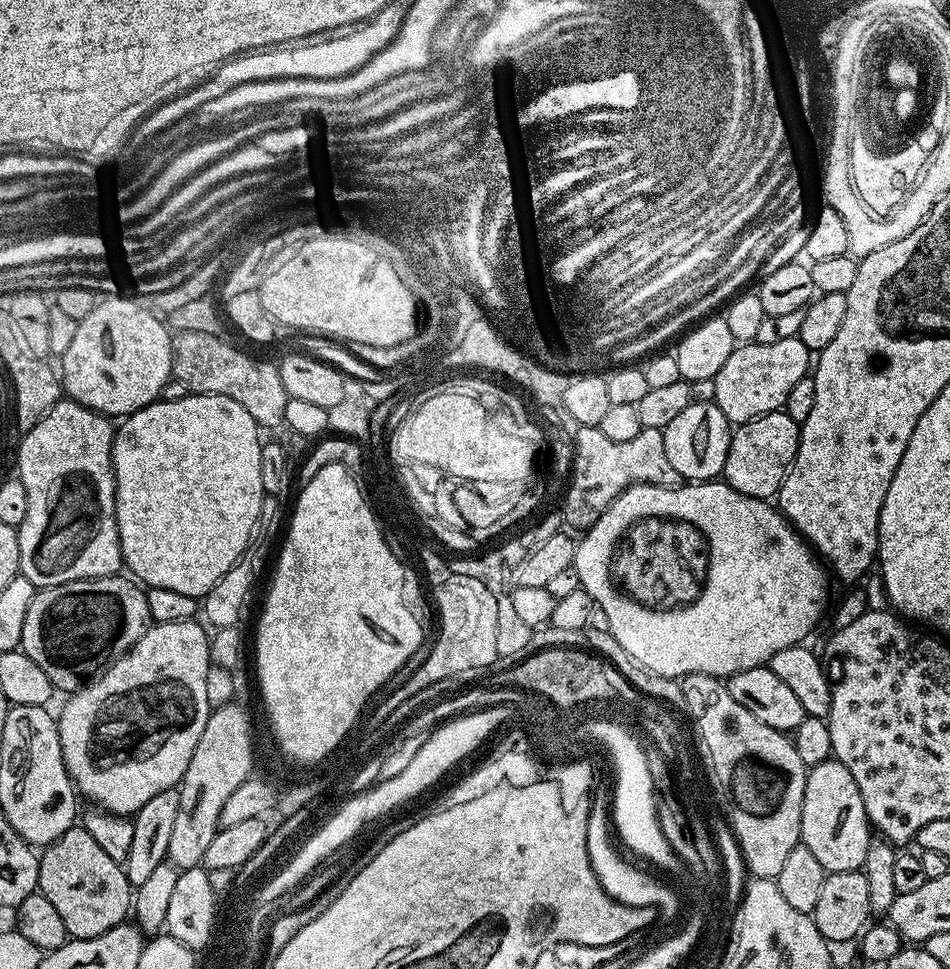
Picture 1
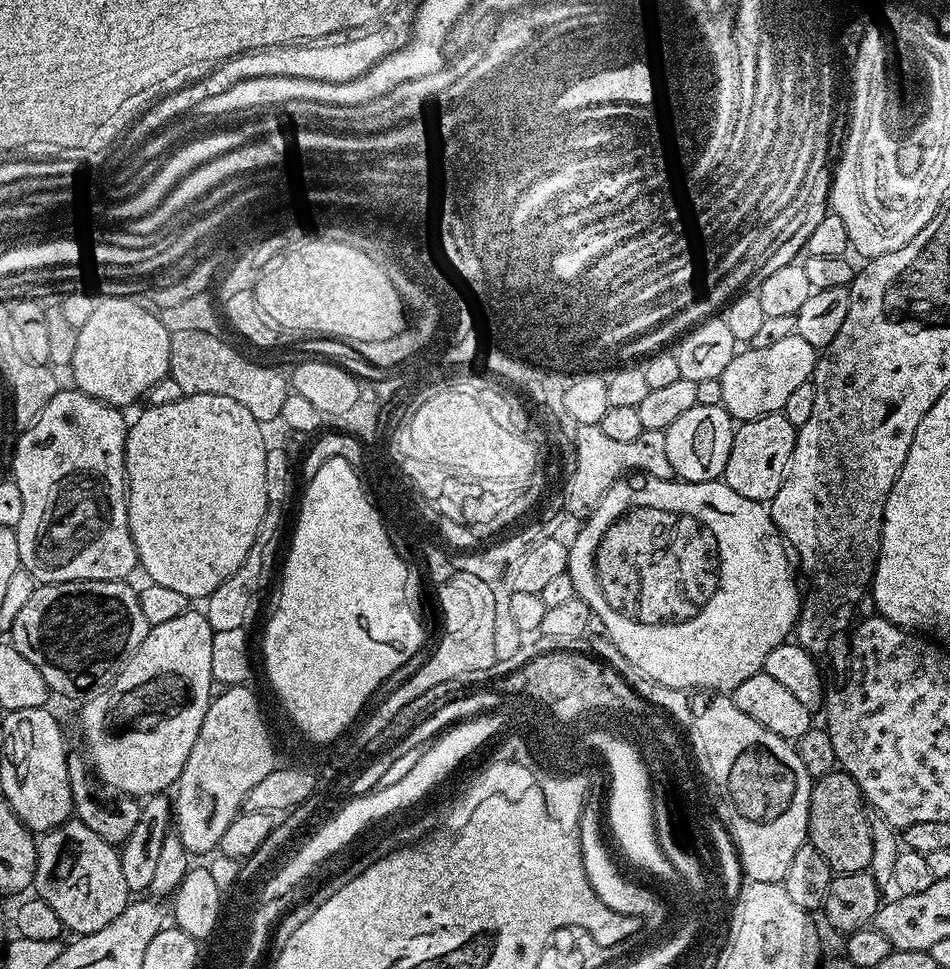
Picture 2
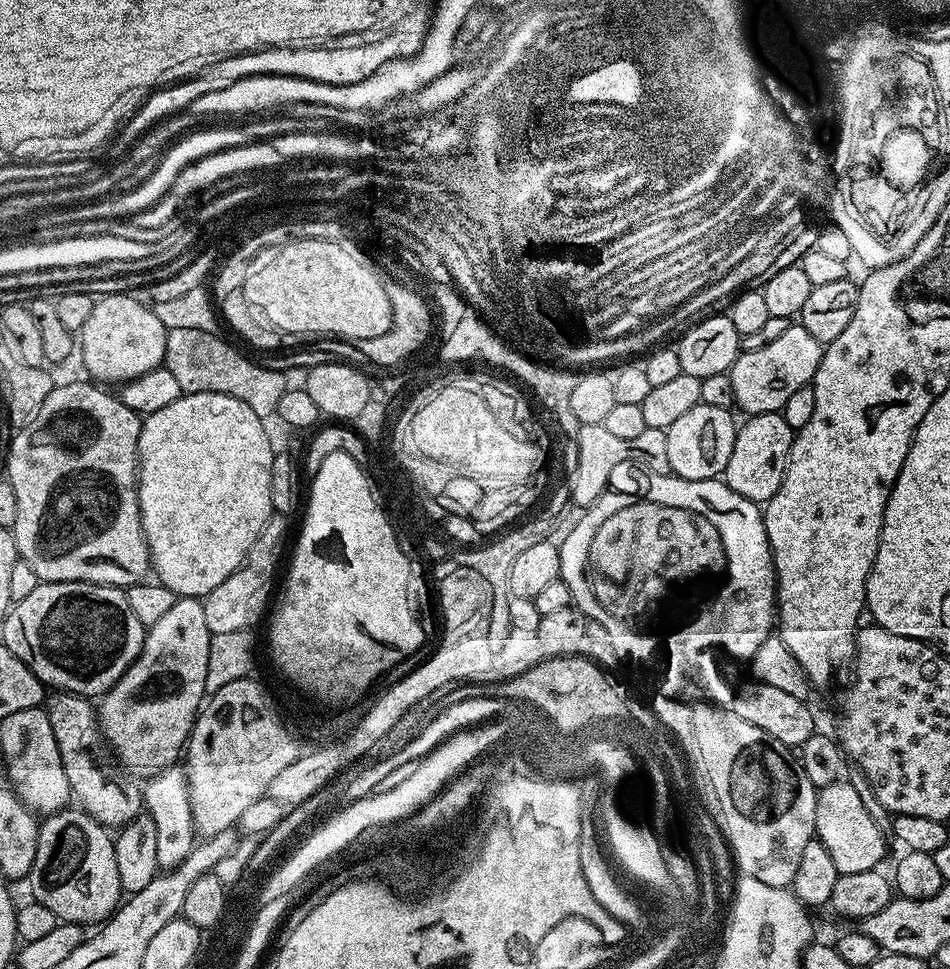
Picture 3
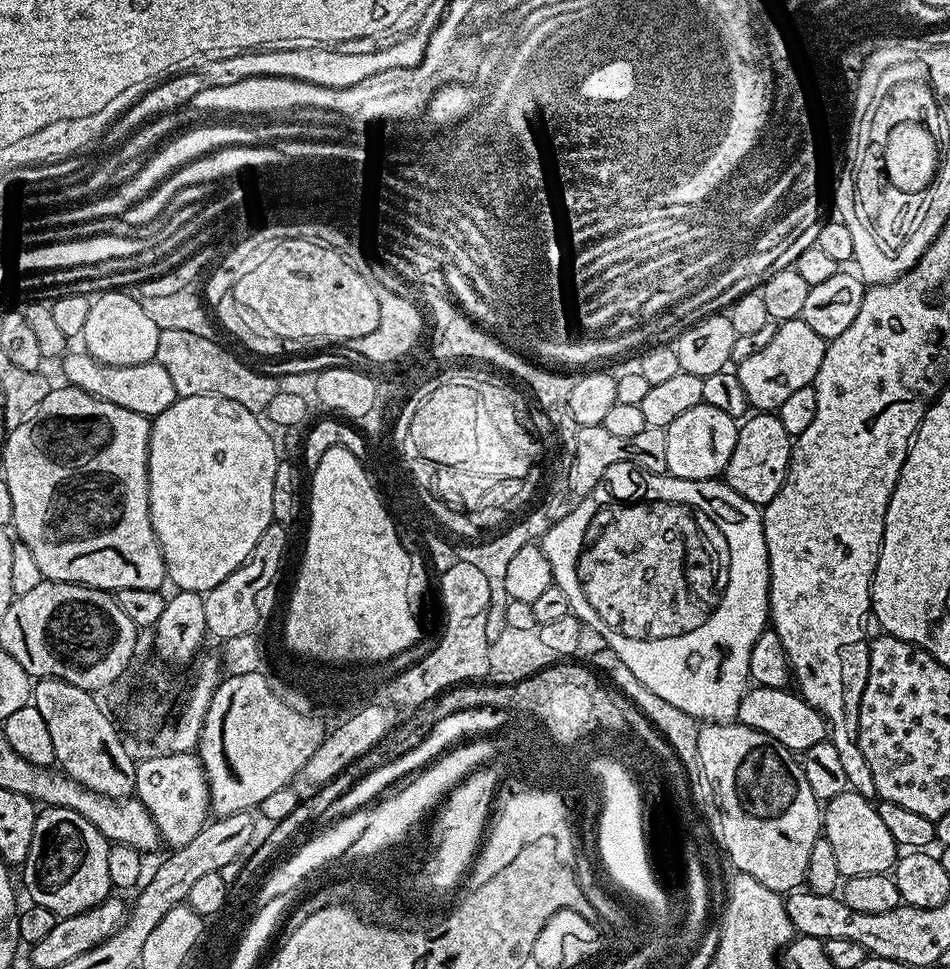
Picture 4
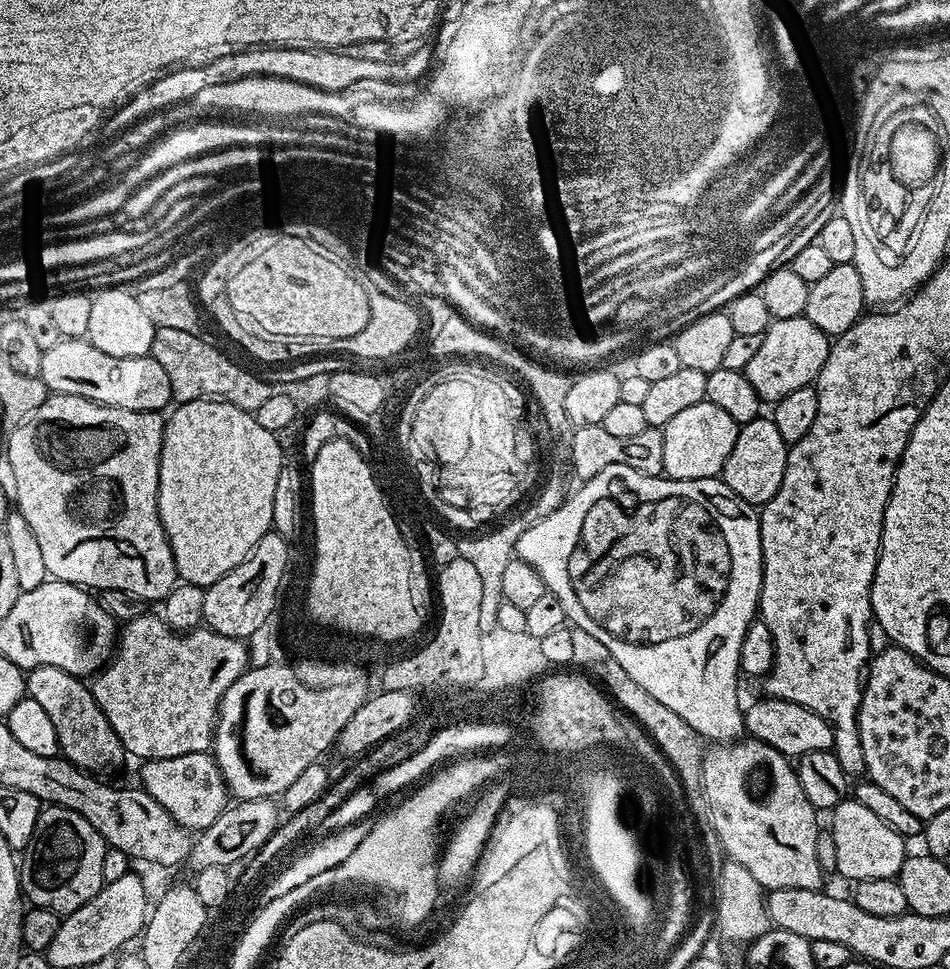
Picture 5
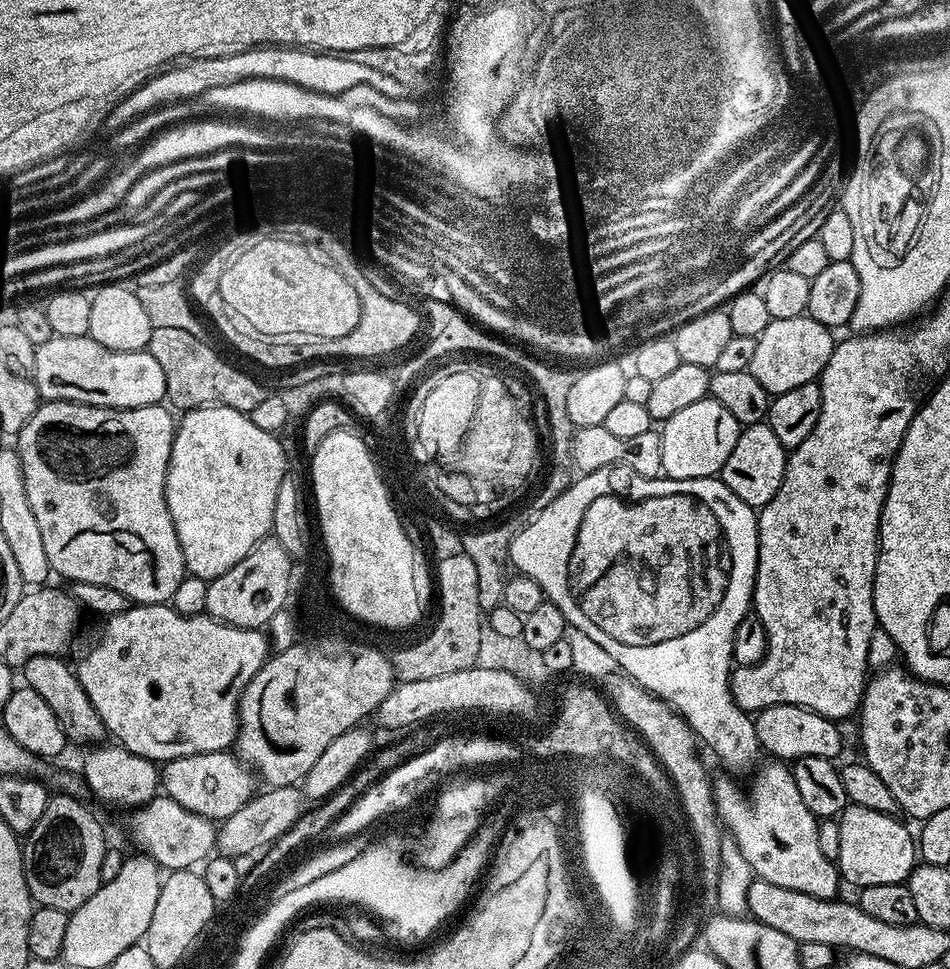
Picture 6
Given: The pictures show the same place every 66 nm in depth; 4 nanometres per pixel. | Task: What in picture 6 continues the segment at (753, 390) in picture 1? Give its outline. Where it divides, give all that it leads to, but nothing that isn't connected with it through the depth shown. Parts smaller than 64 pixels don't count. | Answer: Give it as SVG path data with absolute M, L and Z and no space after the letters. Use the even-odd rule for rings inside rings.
M807 314L773 319L766 330L762 330L762 334L756 337L758 347L754 350L754 359L750 361L748 372L758 380L769 397L786 394L786 390L794 390L794 386L811 384L819 377L826 362L830 362L834 347L832 336L833 329L822 326L822 322Z

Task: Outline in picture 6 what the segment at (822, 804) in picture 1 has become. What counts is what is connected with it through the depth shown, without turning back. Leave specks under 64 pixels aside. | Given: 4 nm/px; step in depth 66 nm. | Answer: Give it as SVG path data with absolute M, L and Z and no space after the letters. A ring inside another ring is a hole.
M849 804L838 817L841 834L838 845L838 867L843 883L856 884L857 889L866 886L903 884L918 863L918 844L914 832L903 824L903 819L882 814L878 810L866 810L866 806Z

